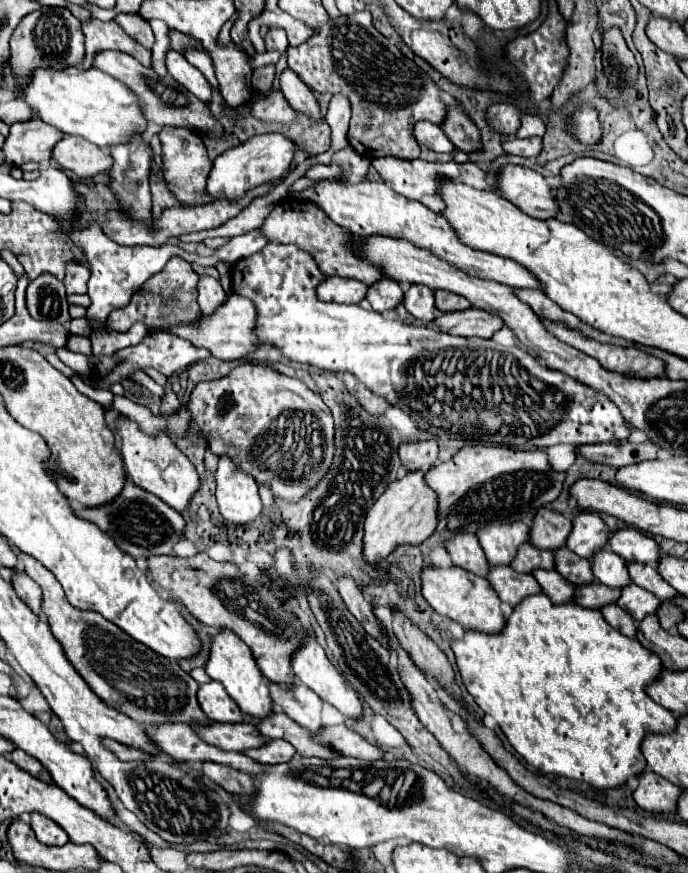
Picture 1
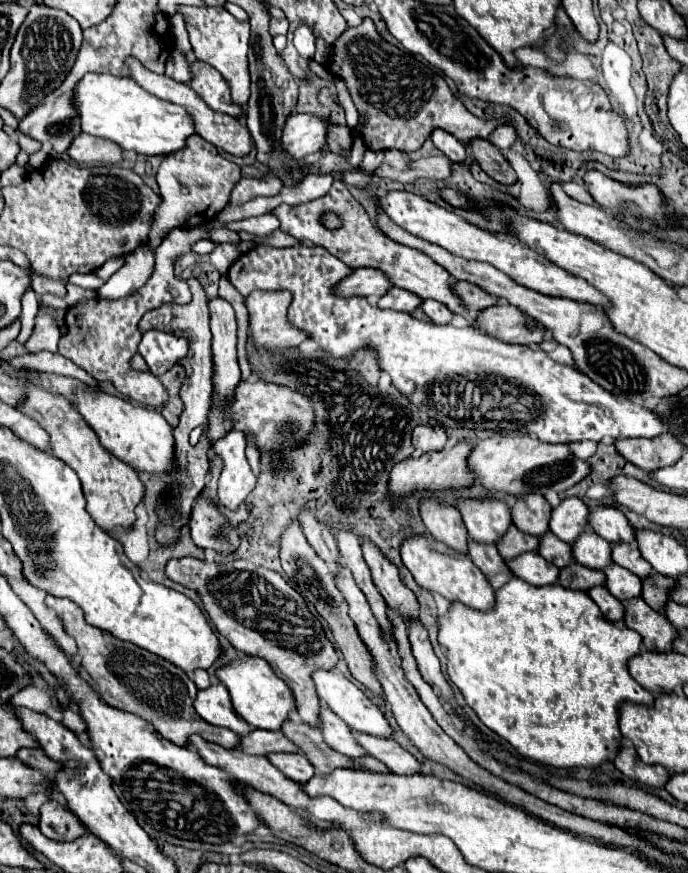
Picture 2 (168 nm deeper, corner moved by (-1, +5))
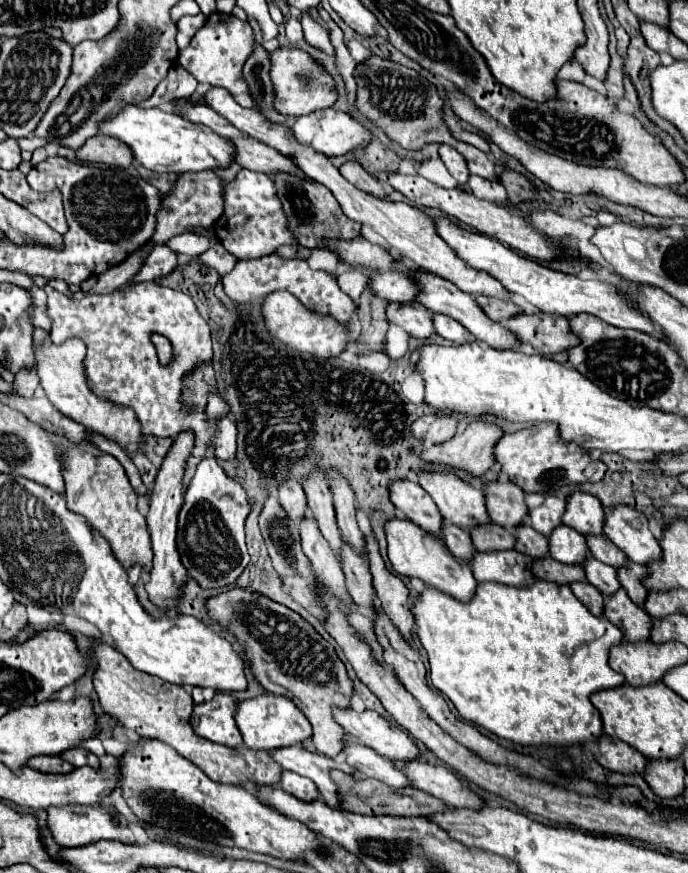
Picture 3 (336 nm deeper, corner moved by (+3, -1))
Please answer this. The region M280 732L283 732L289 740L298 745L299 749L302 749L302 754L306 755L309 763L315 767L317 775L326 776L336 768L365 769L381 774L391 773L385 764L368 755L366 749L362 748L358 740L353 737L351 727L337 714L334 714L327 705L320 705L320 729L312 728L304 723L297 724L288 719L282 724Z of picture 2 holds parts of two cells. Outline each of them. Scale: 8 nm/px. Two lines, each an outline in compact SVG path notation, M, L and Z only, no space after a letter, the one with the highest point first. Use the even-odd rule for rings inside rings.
M320 705L320 731L325 742L336 752L349 758L367 757L366 749L353 737L352 729L327 705Z
M288 719L282 724L280 732L302 749L302 754L306 755L309 763L315 767L317 775L326 776L336 768L365 769L381 774L391 773L385 764L373 756L353 759L336 752L325 742L320 729L312 728L307 724L297 724Z

